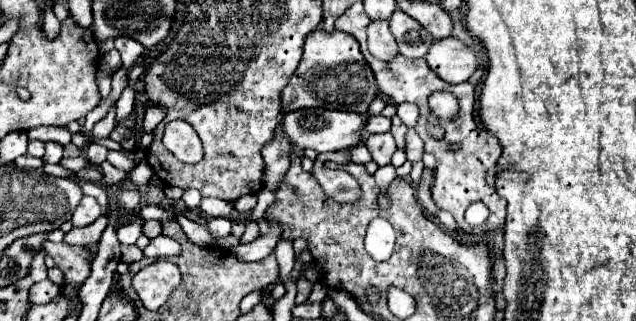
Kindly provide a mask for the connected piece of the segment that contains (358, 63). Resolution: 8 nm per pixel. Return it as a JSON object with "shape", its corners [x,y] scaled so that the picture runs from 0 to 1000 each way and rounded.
{"shape":[[[495,90],[480,115],[473,196],[442,290],[442,358],[483,333],[577,352],[577,333],[593,290],[586,221],[568,171],[561,121],[542,97],[514,103]]]}

